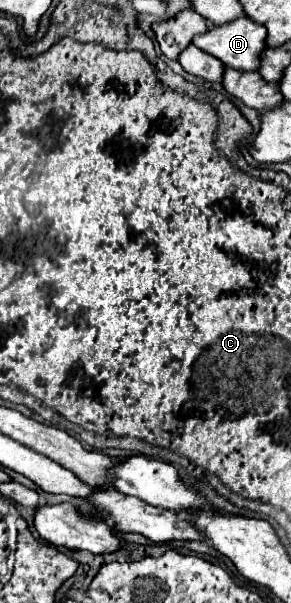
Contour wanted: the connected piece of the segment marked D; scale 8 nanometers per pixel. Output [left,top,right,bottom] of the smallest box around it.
[192,17,266,71]

